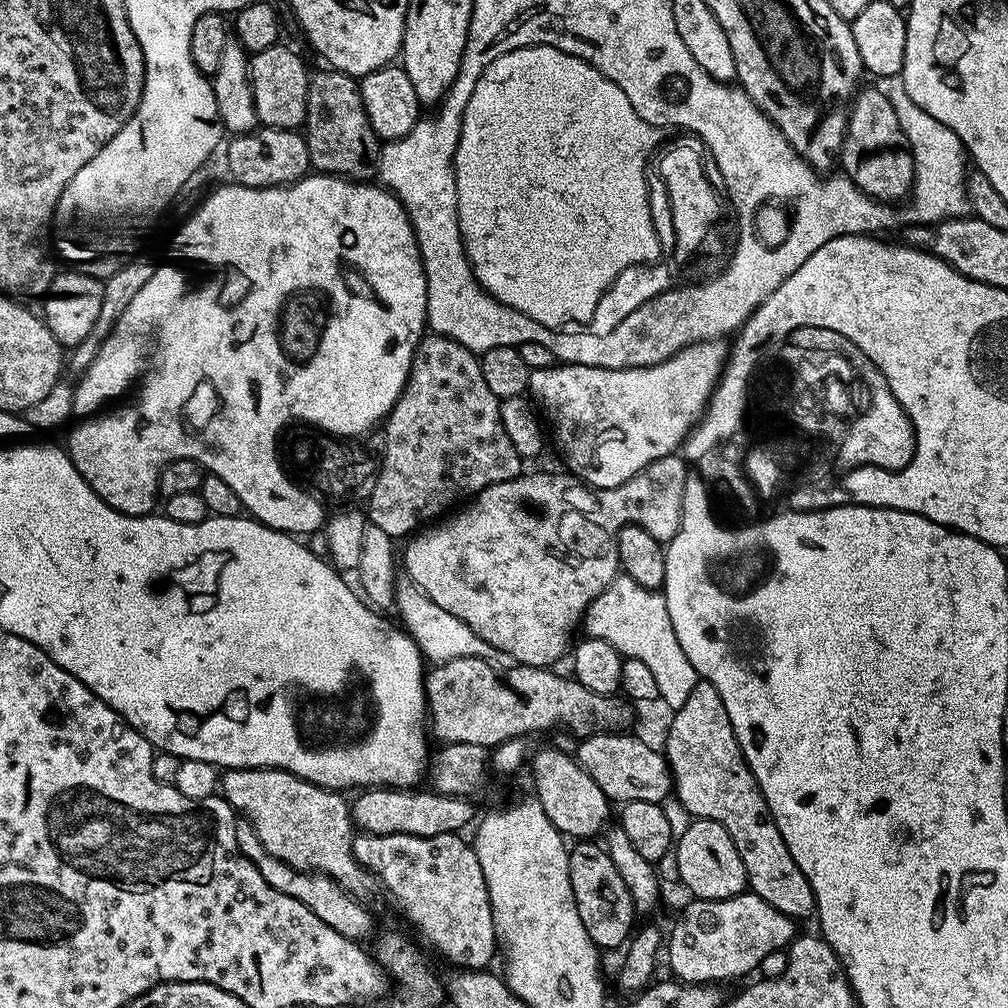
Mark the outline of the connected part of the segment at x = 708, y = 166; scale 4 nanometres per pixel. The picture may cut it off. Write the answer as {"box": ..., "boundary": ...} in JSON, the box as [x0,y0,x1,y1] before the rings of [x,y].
{"box":[654,134,738,269],"boundary":[[[688,134],[681,136],[684,137],[674,141],[669,148],[661,147],[654,160],[654,168],[656,164],[656,172],[664,179],[668,204],[672,207],[672,256],[676,259],[677,269],[690,267],[692,260],[696,264],[704,264],[711,258],[712,254],[706,248],[712,244],[712,216],[718,215],[719,212],[720,252],[724,258],[731,258],[734,254],[738,239],[736,213],[730,207],[722,174],[706,151],[703,140]]]}

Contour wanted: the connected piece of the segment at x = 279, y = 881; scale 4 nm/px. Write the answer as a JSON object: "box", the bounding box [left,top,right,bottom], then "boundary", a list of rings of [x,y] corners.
{"box":[236,818,372,942],"boundary":[[[240,818],[236,821],[236,847],[247,860],[254,862],[258,874],[262,874],[262,878],[266,878],[266,882],[270,882],[270,886],[278,890],[278,894],[290,894],[290,898],[298,898],[298,902],[302,902],[302,906],[318,914],[318,918],[322,918],[322,922],[326,922],[330,930],[338,930],[338,934],[357,942],[364,942],[371,934],[372,916],[364,909],[367,907],[361,901],[355,900],[328,876],[321,876],[315,872],[299,872],[297,868],[286,866],[278,858],[274,858],[274,854],[270,854],[266,846],[262,846],[249,820]]]}

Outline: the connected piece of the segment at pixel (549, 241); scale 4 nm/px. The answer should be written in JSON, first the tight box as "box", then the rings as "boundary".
{"box":[452,44,662,330],"boundary":[[[529,44],[527,48],[515,48],[506,54],[502,54],[498,58],[494,58],[494,62],[490,62],[490,66],[486,66],[482,78],[478,78],[478,86],[474,86],[474,94],[470,94],[470,102],[466,105],[466,114],[462,118],[462,134],[460,135],[458,146],[456,147],[456,154],[452,158],[452,166],[456,169],[456,193],[458,194],[458,226],[460,227],[460,237],[464,243],[464,249],[468,255],[468,260],[472,264],[472,273],[476,275],[476,280],[480,283],[481,288],[483,288],[492,299],[498,301],[499,304],[505,304],[514,310],[518,310],[522,314],[526,314],[526,318],[534,318],[534,322],[542,322],[542,326],[546,326],[547,328],[560,330],[565,326],[587,325],[594,314],[594,310],[598,306],[599,299],[602,298],[602,294],[605,294],[607,288],[618,278],[618,274],[622,273],[622,270],[625,270],[628,266],[651,264],[661,259],[660,236],[656,233],[655,222],[652,221],[652,204],[648,201],[648,176],[644,173],[644,167],[646,167],[647,164],[649,167],[650,157],[657,151],[658,145],[661,143],[661,141],[659,142],[660,136],[662,136],[661,129],[657,128],[655,124],[646,122],[636,113],[634,106],[630,106],[630,98],[626,98],[626,94],[622,94],[622,90],[619,86],[612,84],[610,78],[606,78],[597,68],[590,66],[582,58],[578,58],[574,54],[566,54],[554,46]]]}

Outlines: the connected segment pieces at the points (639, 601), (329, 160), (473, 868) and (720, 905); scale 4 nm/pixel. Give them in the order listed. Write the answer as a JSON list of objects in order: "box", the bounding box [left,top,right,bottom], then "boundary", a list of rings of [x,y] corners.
[{"box":[582,575,698,701],"boundary":[[[617,575],[584,613],[582,628],[588,631],[585,633],[591,639],[610,642],[621,656],[646,662],[658,682],[661,697],[676,696],[677,701],[690,698],[690,690],[694,690],[698,677],[694,666],[690,666],[690,658],[686,658],[682,646],[678,646],[678,634],[674,634],[670,610],[659,591],[638,586],[638,582],[629,576]]]},{"box":[302,70,381,178],"boundary":[[[335,70],[313,71],[308,82],[308,113],[302,125],[302,135],[308,144],[310,165],[317,173],[349,178],[368,178],[380,166],[381,140],[374,134],[374,126],[370,126],[370,118],[366,118],[366,110],[362,106],[362,94],[357,77],[347,76],[345,72]]]},{"box":[352,832,498,970],"boundary":[[[360,832],[352,837],[352,849],[354,850],[354,858],[364,868],[369,868],[375,876],[380,879],[383,891],[389,892],[396,899],[396,908],[428,939],[428,944],[432,948],[437,948],[446,959],[460,970],[484,970],[489,967],[488,964],[492,960],[492,955],[498,949],[498,937],[496,935],[496,923],[492,917],[492,903],[490,902],[490,894],[486,890],[486,878],[482,878],[482,866],[478,866],[478,854],[475,847],[471,843],[468,844],[463,840],[463,835],[451,832],[450,834],[438,834],[434,838],[418,838],[410,834],[390,834],[383,836],[382,834],[370,834],[369,832]]]},{"box":[666,890,798,986],"boundary":[[[750,890],[721,900],[693,899],[691,903],[685,906],[680,921],[672,928],[672,937],[666,940],[666,956],[668,952],[671,975],[685,984],[716,986],[721,983],[719,980],[736,980],[747,972],[755,973],[766,954],[774,954],[774,950],[779,948],[787,949],[798,935],[797,921],[793,917],[774,910],[770,902],[758,898]]]}]

